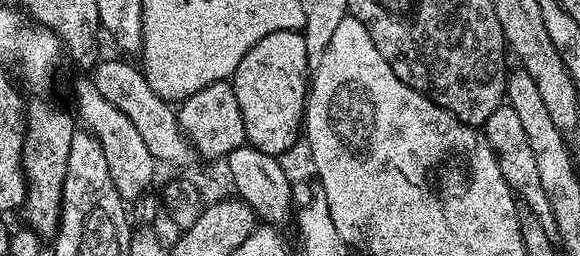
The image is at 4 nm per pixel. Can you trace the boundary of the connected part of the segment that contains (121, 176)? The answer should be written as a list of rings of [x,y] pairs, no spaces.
[[[88,80],[76,86],[74,114],[79,125],[89,134],[93,134],[102,144],[106,152],[106,164],[110,164],[110,176],[118,188],[120,197],[125,200],[137,200],[143,197],[152,186],[152,177],[156,174],[158,163],[150,156],[150,148],[146,148],[146,143],[138,133],[138,128],[134,128],[130,116],[126,116],[126,112],[118,112],[118,108],[114,108],[114,104],[103,99],[98,88],[94,88]]]

